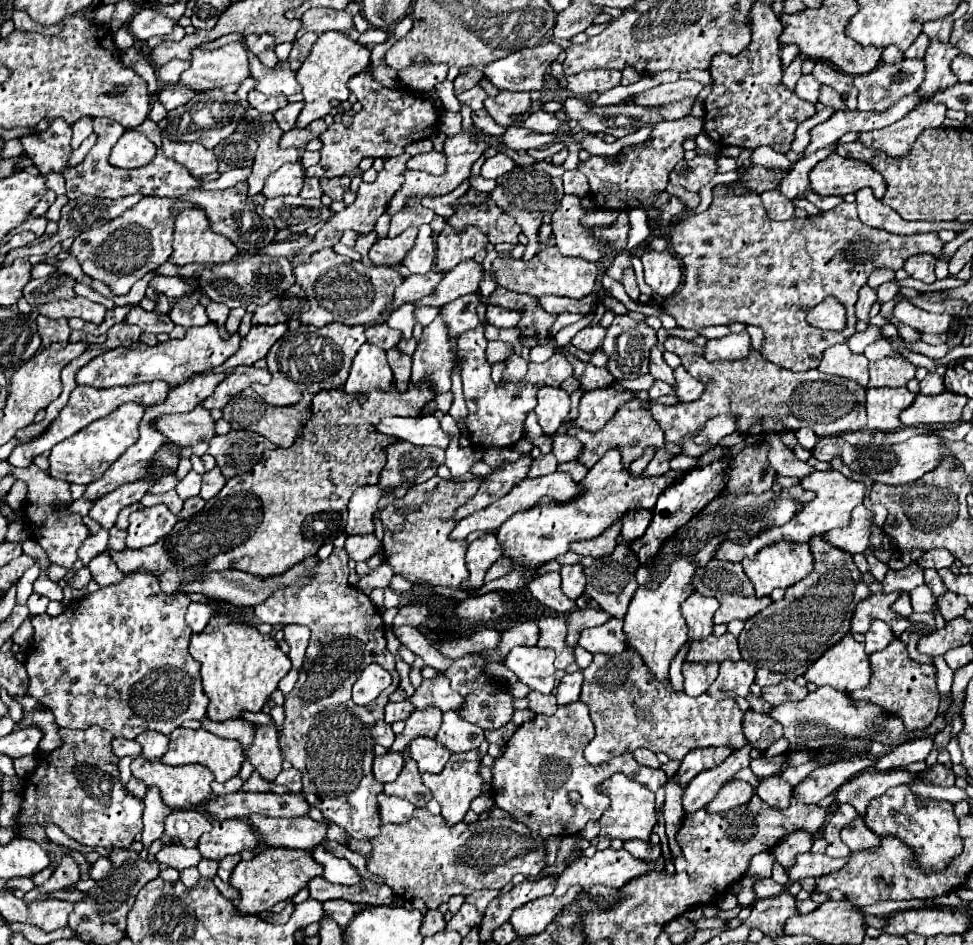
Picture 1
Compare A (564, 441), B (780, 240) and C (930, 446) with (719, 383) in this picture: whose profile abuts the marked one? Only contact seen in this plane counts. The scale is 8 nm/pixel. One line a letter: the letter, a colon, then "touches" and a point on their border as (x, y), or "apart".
A: apart
B: touches (784, 367)
C: touches (830, 435)

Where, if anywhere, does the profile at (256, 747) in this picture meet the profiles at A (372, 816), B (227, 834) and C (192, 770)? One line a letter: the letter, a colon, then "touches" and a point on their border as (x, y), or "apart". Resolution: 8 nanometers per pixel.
A: touches (279, 746)
B: apart
C: apart

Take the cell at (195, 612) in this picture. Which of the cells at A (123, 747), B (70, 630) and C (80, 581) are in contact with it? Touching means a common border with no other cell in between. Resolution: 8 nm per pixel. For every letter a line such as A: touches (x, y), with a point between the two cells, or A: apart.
A: apart
B: touches (185, 619)
C: apart

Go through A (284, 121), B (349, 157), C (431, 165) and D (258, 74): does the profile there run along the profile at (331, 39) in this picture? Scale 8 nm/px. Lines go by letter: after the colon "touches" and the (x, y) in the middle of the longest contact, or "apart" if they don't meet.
A: touches (299, 112)
B: touches (354, 75)
C: apart
D: touches (298, 82)

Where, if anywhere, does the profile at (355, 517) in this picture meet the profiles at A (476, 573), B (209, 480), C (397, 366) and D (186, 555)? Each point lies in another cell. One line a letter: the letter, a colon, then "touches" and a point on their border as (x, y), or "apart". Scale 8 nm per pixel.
A: apart
B: apart
C: apart
D: touches (355, 490)

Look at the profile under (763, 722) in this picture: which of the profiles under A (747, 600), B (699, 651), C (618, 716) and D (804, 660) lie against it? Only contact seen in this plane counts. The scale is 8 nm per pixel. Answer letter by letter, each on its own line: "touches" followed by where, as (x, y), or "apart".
A: apart
B: apart
C: touches (742, 728)
D: apart

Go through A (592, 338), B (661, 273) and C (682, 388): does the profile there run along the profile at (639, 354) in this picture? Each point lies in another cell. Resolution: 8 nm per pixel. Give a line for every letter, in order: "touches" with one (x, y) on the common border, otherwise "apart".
A: touches (603, 338)
B: apart
C: apart

